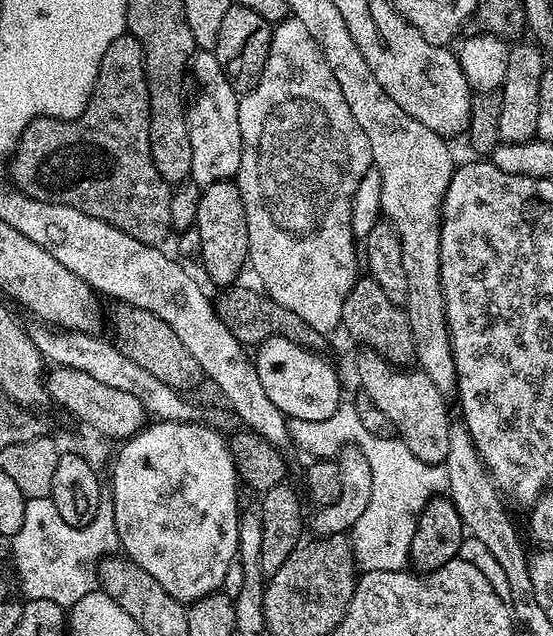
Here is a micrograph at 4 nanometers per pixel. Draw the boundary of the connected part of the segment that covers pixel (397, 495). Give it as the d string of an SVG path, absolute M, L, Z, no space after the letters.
M342 400L339 408L327 416L327 420L308 422L290 418L288 424L291 440L301 452L313 454L309 456L314 459L336 459L342 449L348 446L361 451L371 472L371 500L367 500L367 509L359 520L355 520L351 531L353 559L361 572L406 569L407 551L415 536L418 516L431 499L448 491L449 481L444 465L432 466L419 460L419 456L415 456L415 452L411 452L411 448L407 448L407 444L403 444L398 437L371 436L371 432L359 424L359 412L355 412L352 400Z

